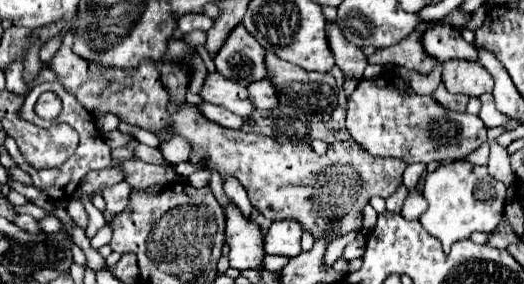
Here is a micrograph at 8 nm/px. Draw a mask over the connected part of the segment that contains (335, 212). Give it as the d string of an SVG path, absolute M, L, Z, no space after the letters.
M66 33L62 47L50 61L50 69L58 75L62 87L72 93L90 115L112 113L120 121L162 135L170 141L174 135L186 137L192 153L190 163L208 163L226 181L234 177L246 189L250 203L270 221L292 219L312 233L314 239L334 241L340 235L362 229L362 207L372 197L390 197L400 183L406 163L392 157L372 157L358 143L336 141L328 145L324 155L316 155L308 143L276 143L276 139L256 133L226 129L206 119L196 105L184 103L174 115L168 113L170 95L162 87L158 69L152 61L142 61L134 73L106 69L72 53L74 33Z

